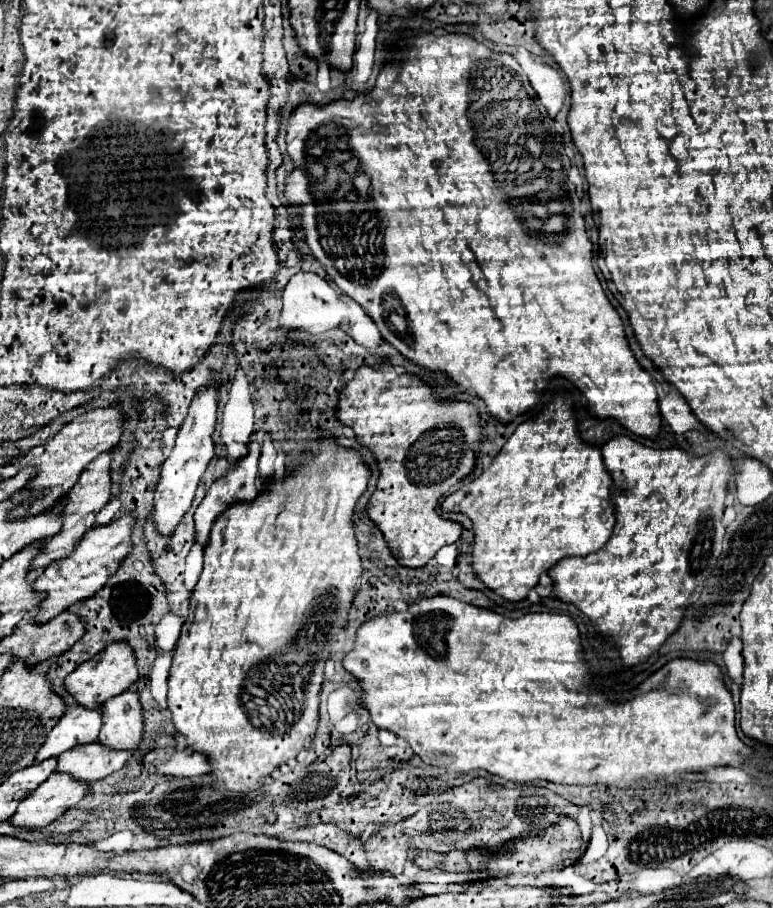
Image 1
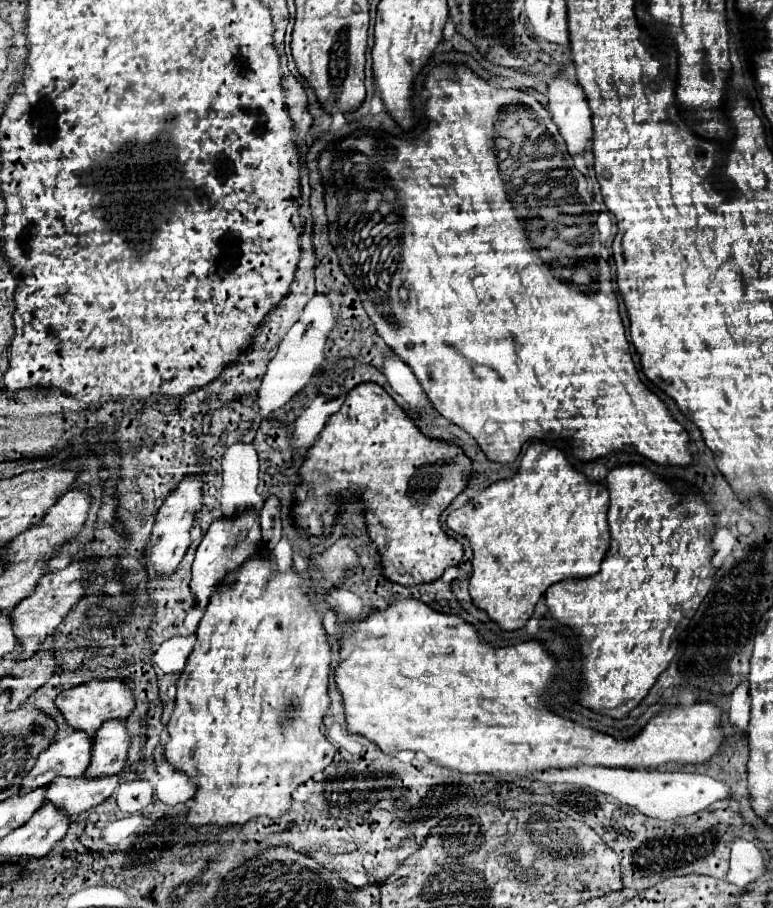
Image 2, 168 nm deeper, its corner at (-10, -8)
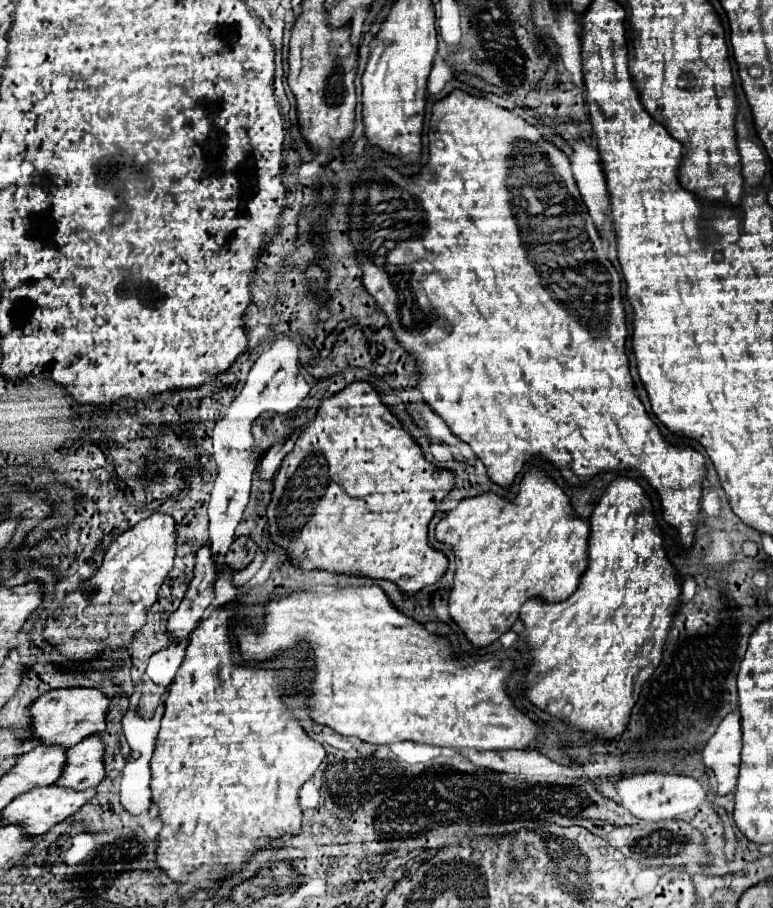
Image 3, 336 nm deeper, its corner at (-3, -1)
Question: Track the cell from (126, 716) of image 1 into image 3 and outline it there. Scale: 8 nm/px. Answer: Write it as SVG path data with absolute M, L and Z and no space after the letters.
M89 735L85 741L67 749L65 773L57 779L59 785L71 789L87 789L99 785L105 777L105 745L99 735Z

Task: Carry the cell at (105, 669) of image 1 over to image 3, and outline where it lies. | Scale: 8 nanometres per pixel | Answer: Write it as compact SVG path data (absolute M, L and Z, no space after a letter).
M69 687L69 689L51 689L41 695L31 705L33 717L33 737L39 737L45 745L63 745L73 747L85 737L93 733L101 733L105 729L105 717L109 713L109 697L95 687Z

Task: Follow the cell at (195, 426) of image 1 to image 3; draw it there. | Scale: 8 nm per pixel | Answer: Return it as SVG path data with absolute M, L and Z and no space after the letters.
M157 511L151 517L137 523L135 527L121 533L113 541L109 551L105 553L105 559L103 559L103 565L99 567L99 571L91 579L87 579L81 587L77 587L73 593L69 593L65 597L65 603L59 605L59 609L51 615L51 619L47 621L45 633L43 633L45 641L61 645L61 651L69 661L91 659L105 647L111 647L113 651L127 649L129 639L133 639L137 629L141 629L141 625L145 623L145 613L155 603L159 587L163 585L169 571L173 569L175 543L177 543L177 523L173 521L171 515L157 513Z

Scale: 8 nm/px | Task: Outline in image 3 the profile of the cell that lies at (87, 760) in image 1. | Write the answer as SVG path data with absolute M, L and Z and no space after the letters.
M45 785L45 787L35 787L23 795L19 795L15 801L11 801L3 813L5 813L5 823L19 823L25 827L25 833L31 837L43 835L47 833L53 825L61 823L63 819L71 817L73 813L77 813L87 801L91 801L97 795L95 787L83 789L83 791L75 791L75 789L65 789L61 785Z

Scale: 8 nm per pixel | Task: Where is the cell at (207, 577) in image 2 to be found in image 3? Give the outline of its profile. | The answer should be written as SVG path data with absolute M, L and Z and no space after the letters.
M201 545L195 553L195 569L189 589L179 605L179 609L169 617L169 633L175 639L185 639L197 621L203 619L205 609L215 599L215 583L219 577L219 567L209 545Z

